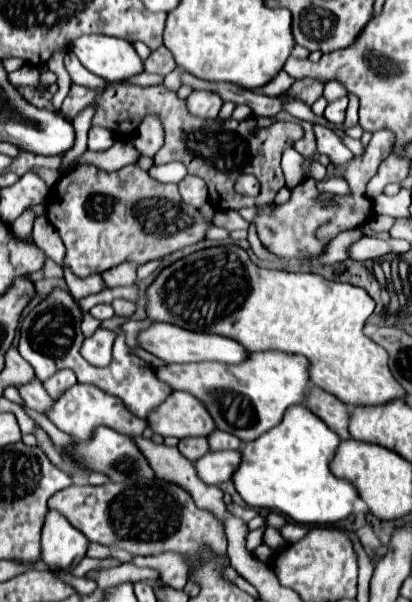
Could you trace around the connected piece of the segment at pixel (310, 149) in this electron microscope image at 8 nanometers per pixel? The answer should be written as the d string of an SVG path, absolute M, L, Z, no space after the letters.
M298 119L298 123L304 127L304 137L298 141L296 151L298 151L300 155L304 155L304 157L310 157L310 155L316 153L316 139L314 139L314 129L312 129L314 123L302 121L302 119Z

